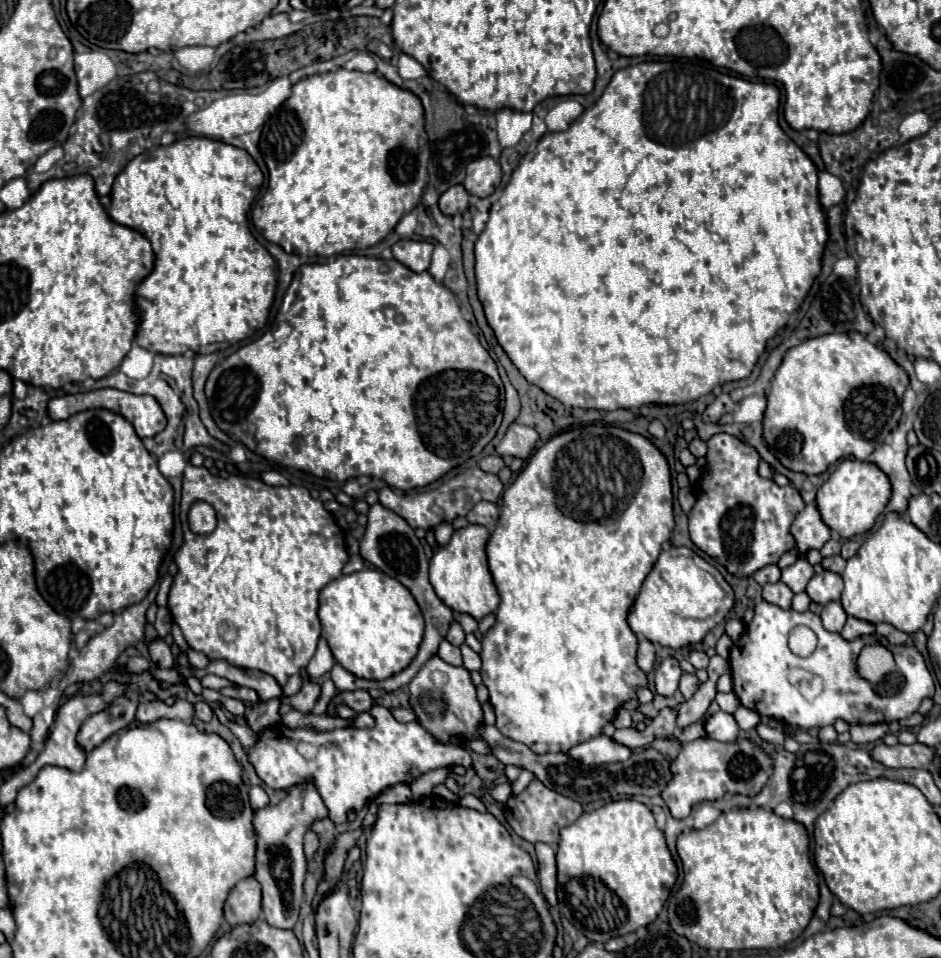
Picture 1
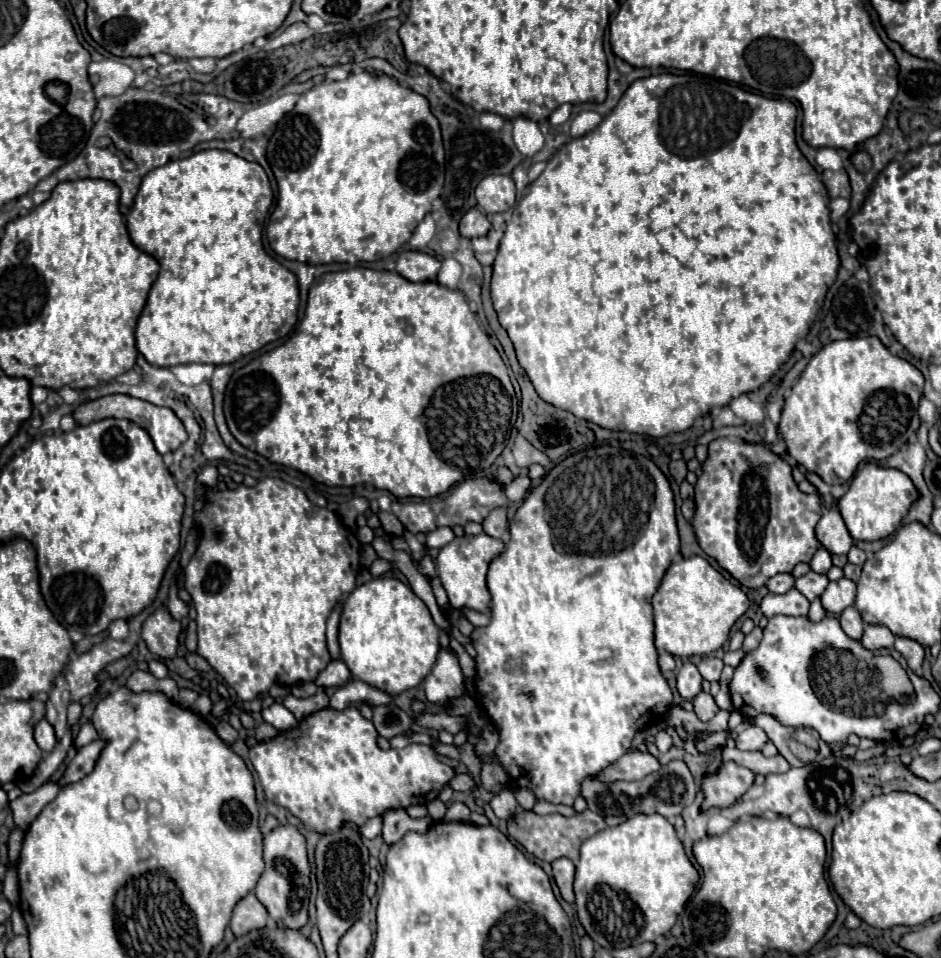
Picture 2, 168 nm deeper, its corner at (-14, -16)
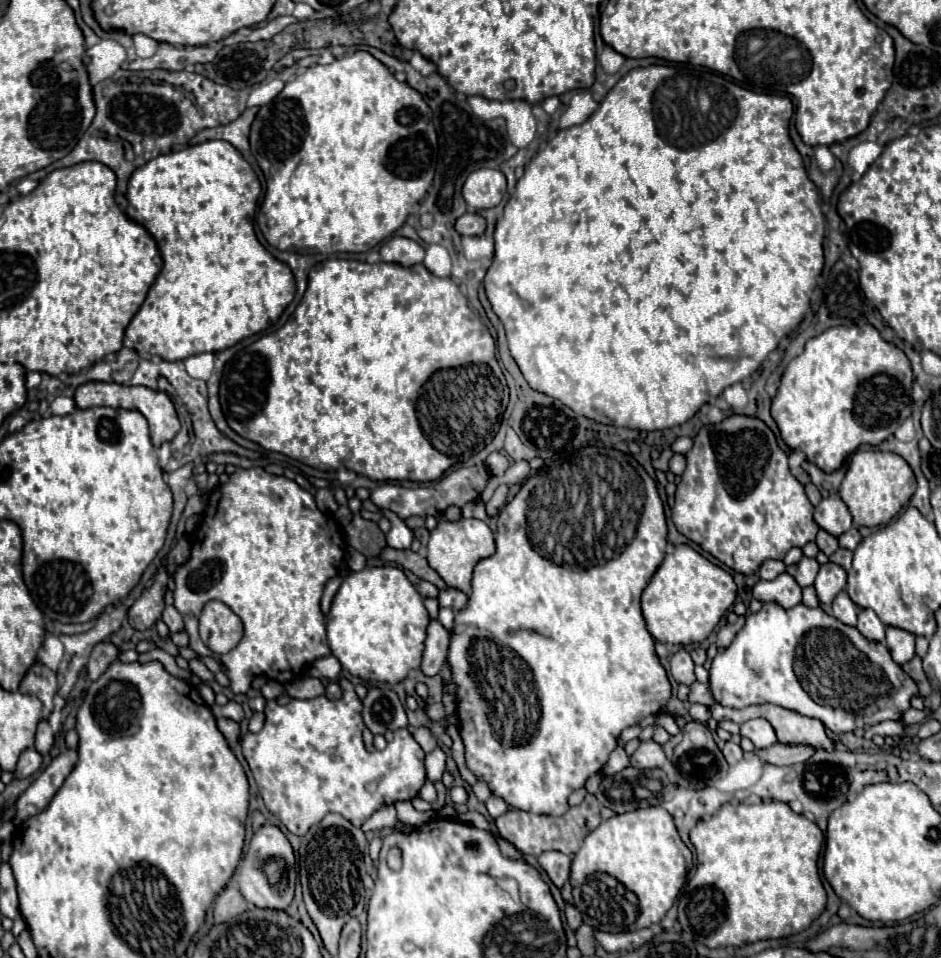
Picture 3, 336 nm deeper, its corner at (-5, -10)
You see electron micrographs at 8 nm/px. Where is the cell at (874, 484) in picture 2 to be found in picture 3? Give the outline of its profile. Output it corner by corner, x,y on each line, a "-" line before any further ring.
857,450
851,460
847,474
841,482
839,496
847,504
855,526
881,526
889,524
893,516
909,502
917,488
911,466
895,452
881,450

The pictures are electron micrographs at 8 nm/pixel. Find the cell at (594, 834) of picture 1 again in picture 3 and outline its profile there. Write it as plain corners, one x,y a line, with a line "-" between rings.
651,806
619,814
609,820
603,820
601,826
585,838
583,846
575,854
571,864
573,902
581,910
583,922
591,928
605,932
633,932
649,928
651,924
659,924
667,914
667,910
673,906
691,866
693,866
691,850
681,840
673,824
673,816
665,808

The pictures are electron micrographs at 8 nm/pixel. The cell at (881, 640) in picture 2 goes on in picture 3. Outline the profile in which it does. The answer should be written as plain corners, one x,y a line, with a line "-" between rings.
861,608
859,610
859,622
857,622
857,630
869,638
869,640
877,640
883,642
885,640
885,630
887,626
877,618
877,614
869,608

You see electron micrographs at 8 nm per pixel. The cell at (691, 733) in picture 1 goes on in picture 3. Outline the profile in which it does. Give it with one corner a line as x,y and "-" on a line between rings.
777,742
769,750
757,752
757,754
775,766
789,766
789,764
805,762
813,752
815,752
815,748
809,748
807,744
781,744
781,742

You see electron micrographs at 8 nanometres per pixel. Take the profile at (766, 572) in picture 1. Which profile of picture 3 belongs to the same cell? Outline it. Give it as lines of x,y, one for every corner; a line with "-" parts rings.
767,560
763,562
763,566
759,568
759,576
763,580
775,580
781,572
785,572
785,564
781,560

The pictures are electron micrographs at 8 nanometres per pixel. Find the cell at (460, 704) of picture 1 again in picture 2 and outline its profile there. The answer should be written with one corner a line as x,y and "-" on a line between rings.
440,650
436,666
424,680
424,692
428,702
446,704
448,700
460,698
464,694
464,676
458,664
458,658
448,650

